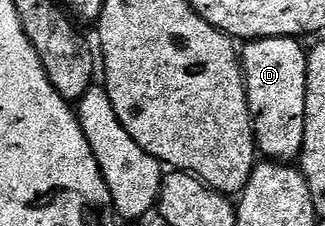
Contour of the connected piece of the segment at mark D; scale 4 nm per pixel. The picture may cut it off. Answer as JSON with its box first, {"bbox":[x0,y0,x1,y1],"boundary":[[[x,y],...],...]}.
{"bbox":[239,36,308,162],"boundary":[[[262,36],[259,40],[249,40],[239,53],[240,66],[244,69],[244,89],[248,95],[248,113],[252,116],[252,133],[256,136],[256,147],[261,157],[272,162],[299,161],[300,152],[304,148],[306,138],[306,78],[308,77],[308,52],[299,39],[291,36]]]}

